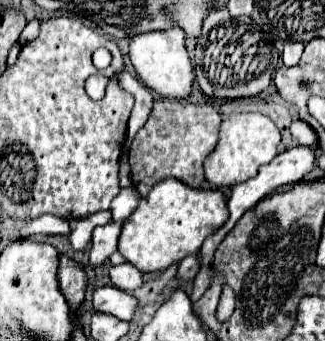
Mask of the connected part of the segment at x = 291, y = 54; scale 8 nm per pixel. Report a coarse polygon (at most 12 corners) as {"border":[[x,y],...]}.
{"border":[[284,43],[282,61],[292,67],[300,61],[303,43]]}

